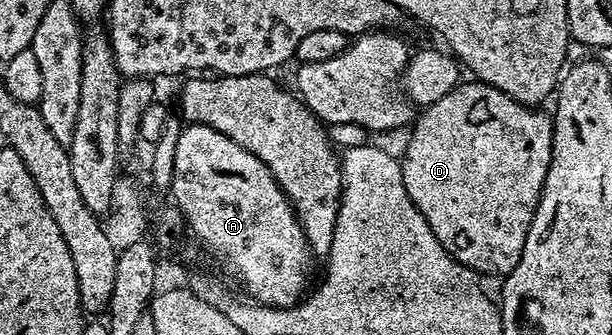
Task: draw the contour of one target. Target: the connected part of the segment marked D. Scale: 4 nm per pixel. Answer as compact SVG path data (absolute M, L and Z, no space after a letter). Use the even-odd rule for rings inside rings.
M461 82L416 117L401 160L403 186L451 256L478 274L504 278L519 262L551 166L553 117L512 100L495 86Z

